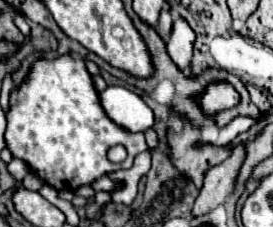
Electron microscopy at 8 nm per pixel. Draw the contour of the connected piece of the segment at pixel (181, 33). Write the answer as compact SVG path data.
M176 17L174 25L172 25L172 33L170 39L166 43L166 49L172 57L172 61L184 69L190 65L192 59L192 45L194 45L194 31L190 29L190 25L186 23L184 17Z

